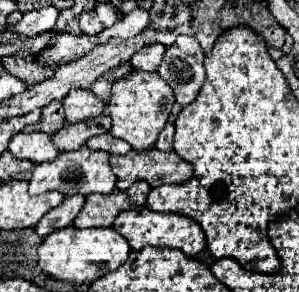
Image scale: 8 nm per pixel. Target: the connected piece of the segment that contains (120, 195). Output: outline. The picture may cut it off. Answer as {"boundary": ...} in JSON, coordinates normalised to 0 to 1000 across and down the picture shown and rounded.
{"boundary":[[[458,620],[431,647],[385,647],[365,668],[298,668],[284,709],[251,743],[244,771],[258,784],[284,777],[371,777],[385,743],[418,716],[465,716],[485,702],[498,668],[498,627]]]}

